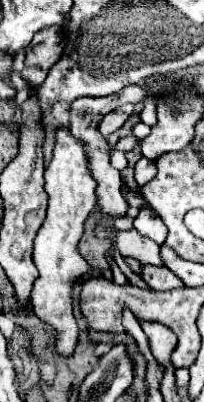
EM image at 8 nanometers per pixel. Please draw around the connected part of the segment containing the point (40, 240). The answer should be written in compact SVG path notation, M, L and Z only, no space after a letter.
M57 130L57 144L53 150L53 160L45 170L45 192L47 192L47 216L41 232L35 238L33 260L39 276L33 282L33 306L35 314L43 318L51 328L55 328L53 348L69 356L79 340L79 326L73 316L73 296L71 290L77 280L87 274L93 266L79 254L77 244L85 230L85 220L95 208L95 180L89 176L87 158L83 146L69 130Z

